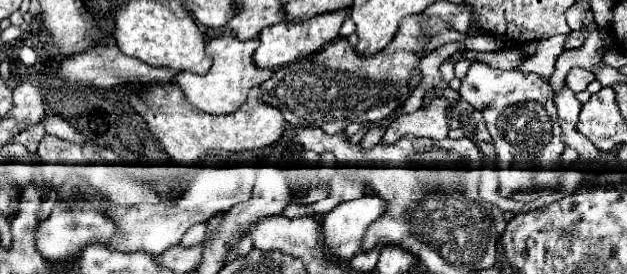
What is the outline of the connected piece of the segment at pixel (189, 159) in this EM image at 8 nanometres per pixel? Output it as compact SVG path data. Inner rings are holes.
M154 85L142 95L128 95L132 107L146 119L150 131L166 147L168 155L182 165L194 165L206 155L226 155L234 151L264 149L276 143L286 127L282 113L262 101L262 89L252 87L246 103L232 115L210 115L198 111L176 85Z

